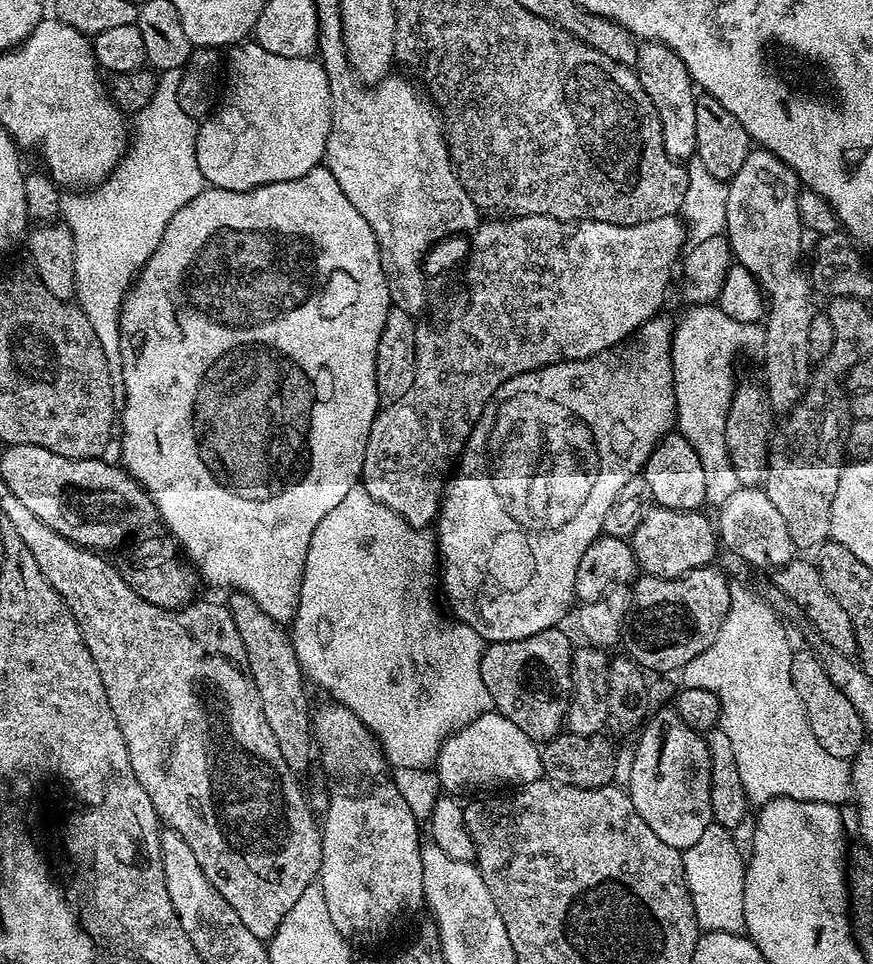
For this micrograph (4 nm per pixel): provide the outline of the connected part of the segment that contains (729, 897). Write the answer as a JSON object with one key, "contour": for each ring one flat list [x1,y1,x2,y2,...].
{"contour":[[713,822,706,830,706,834,702,834,702,838,698,838,698,842,694,842,694,846,683,849,682,852,684,877,694,902,694,914,698,926,704,932,728,931,739,933,744,928,744,869,746,860,743,855,740,857,739,846,728,836,731,836,729,829]]}

